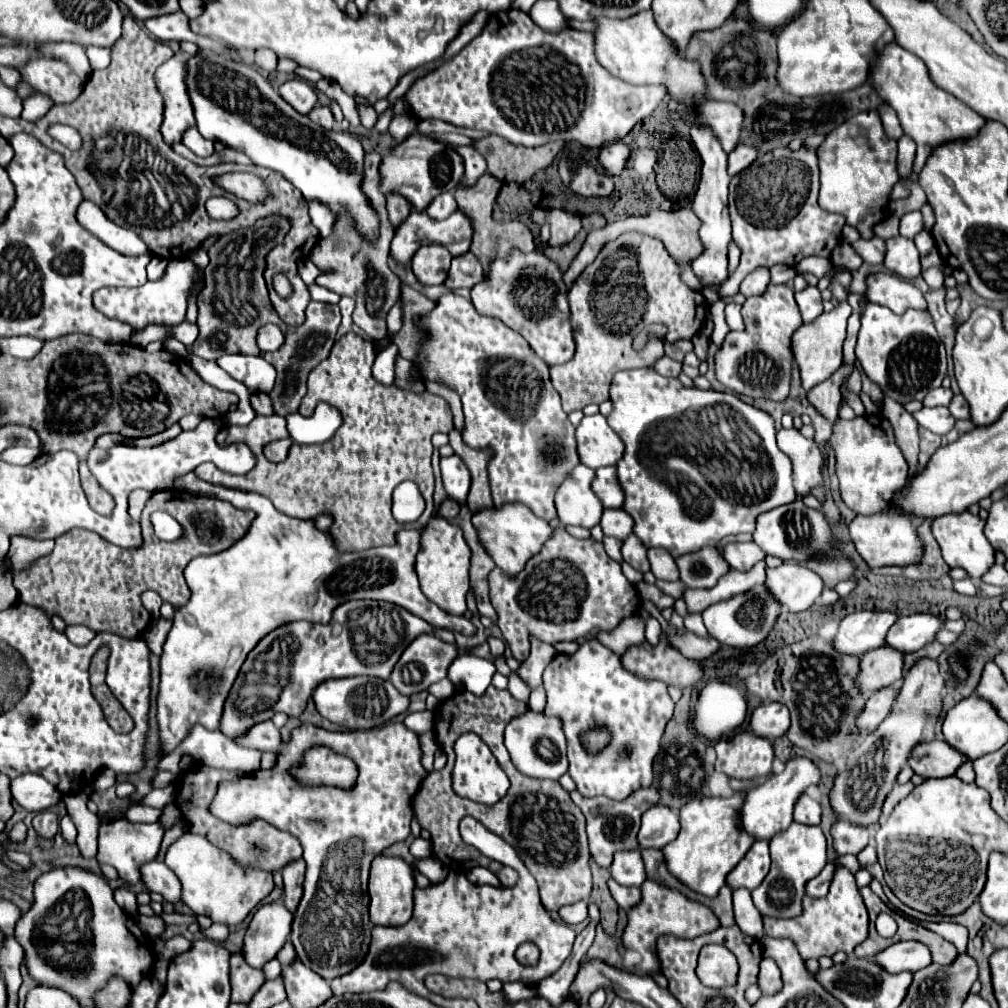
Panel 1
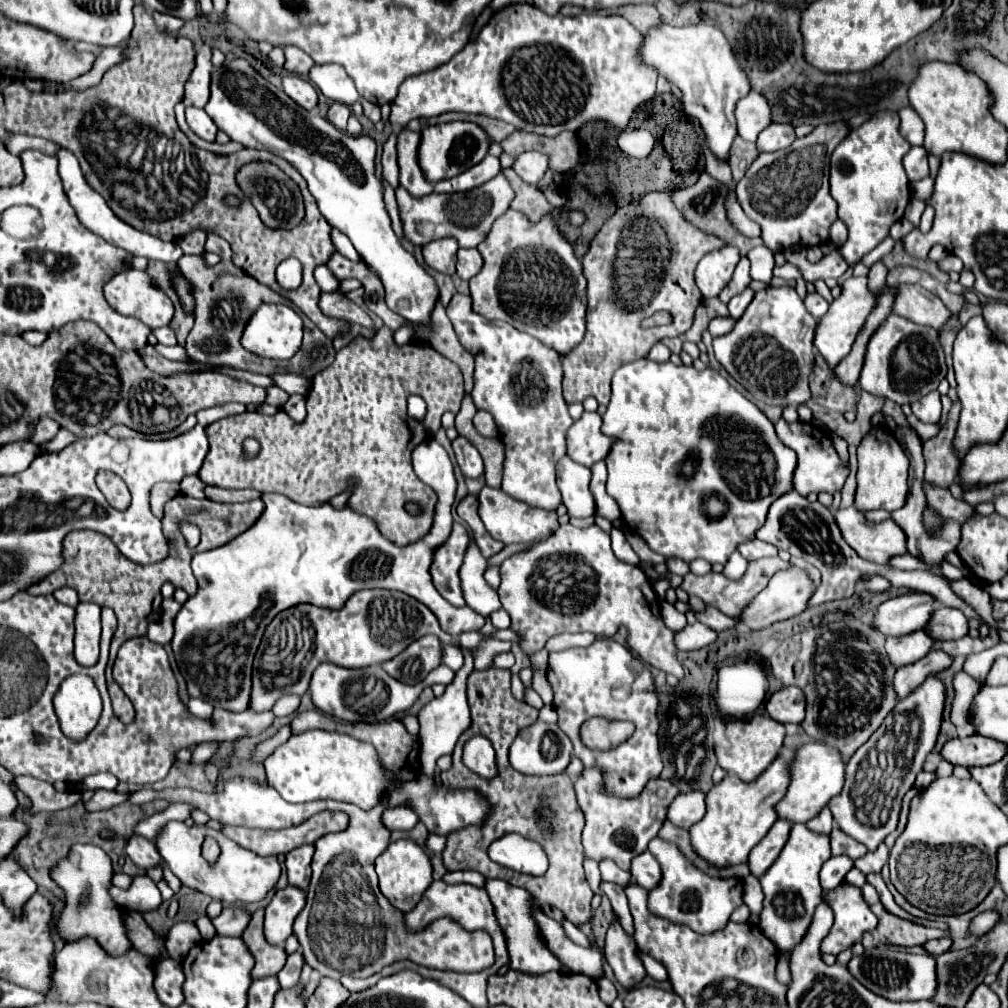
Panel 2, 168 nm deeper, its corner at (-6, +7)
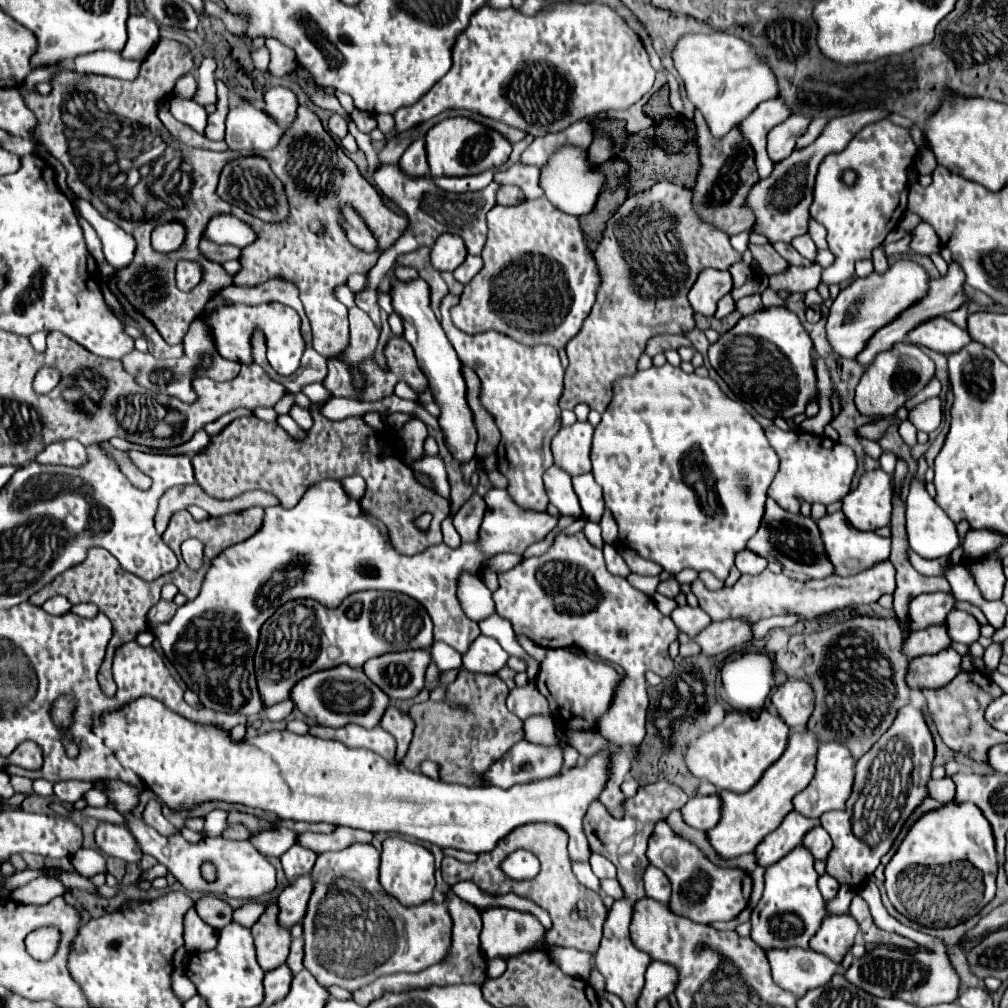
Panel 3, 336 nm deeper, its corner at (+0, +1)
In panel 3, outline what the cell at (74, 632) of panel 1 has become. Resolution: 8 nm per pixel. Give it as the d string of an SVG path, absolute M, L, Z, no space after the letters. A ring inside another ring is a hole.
M77 604L71 608L71 612L77 616L83 616L83 618L93 618L93 616L97 616L99 610L95 604Z

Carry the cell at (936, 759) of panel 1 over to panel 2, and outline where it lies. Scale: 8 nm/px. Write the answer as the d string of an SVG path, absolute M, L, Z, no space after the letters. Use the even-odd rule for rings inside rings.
M967 736L967 738L953 738L943 744L941 758L951 762L953 766L987 766L1003 758L1003 750L1007 746L1001 742L993 742L991 738L983 736Z

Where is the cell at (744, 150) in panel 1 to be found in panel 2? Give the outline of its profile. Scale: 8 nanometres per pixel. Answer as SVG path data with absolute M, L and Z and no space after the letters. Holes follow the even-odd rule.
M771 124L759 134L757 150L759 152L775 152L775 150L791 146L793 140L795 140L795 130L791 126Z

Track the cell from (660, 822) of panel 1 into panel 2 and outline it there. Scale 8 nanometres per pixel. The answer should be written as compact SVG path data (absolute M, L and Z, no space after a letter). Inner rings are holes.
M695 790L687 794L679 794L669 810L667 810L667 822L675 824L677 828L689 830L695 822L699 822L705 814L705 794Z

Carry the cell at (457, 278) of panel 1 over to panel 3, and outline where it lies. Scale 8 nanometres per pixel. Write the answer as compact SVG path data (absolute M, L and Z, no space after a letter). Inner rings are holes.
M469 254L469 256L465 258L465 262L463 262L453 274L455 274L455 278L457 278L461 284L467 284L467 282L471 282L473 276L479 274L481 268L483 268L481 256L471 256L471 254Z

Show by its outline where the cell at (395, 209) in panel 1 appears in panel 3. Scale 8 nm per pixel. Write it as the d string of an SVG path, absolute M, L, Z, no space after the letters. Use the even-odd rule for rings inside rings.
M423 138L415 140L405 150L399 164L401 164L401 168L405 168L405 172L409 172L409 176L427 176L429 164L427 164L427 152L425 152L425 140Z

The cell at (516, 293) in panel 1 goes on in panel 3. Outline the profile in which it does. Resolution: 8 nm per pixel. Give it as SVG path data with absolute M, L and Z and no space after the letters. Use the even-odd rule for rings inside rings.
M535 198L517 206L493 206L487 214L487 224L489 234L481 254L485 266L465 286L461 302L451 308L453 324L467 334L495 330L527 346L549 344L557 350L565 348L565 344L581 330L601 286L599 268L587 248L579 218L557 212L557 208L553 208L545 198Z

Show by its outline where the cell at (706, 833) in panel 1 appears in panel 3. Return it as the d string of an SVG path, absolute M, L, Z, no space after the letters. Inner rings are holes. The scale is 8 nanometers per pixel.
M805 730L805 732L791 734L783 756L763 774L763 778L749 792L745 794L733 794L727 790L719 792L725 808L721 812L719 824L707 834L709 834L713 848L723 858L735 858L735 856L753 852L767 834L779 828L783 818L793 810L793 796L805 790L815 776L817 748L819 748L819 740L815 732Z

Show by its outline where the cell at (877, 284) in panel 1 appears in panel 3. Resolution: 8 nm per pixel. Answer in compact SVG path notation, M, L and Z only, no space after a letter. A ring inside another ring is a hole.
M941 316L937 320L929 320L929 324L921 324L921 328L915 328L913 332L909 332L909 342L949 356L953 352L959 352L963 346L967 346L971 342L971 338L965 330L961 330L959 326L955 326L953 322L949 322Z

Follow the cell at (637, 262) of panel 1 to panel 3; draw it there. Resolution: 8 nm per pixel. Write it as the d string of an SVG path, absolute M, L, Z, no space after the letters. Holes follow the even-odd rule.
M659 182L645 192L629 196L607 222L603 240L595 250L603 280L597 304L579 334L565 346L569 368L559 404L563 410L573 410L579 402L585 402L603 414L613 398L613 382L637 372L637 360L651 336L687 334L693 330L693 308L687 302L687 294L697 274L705 268L729 270L729 266L741 262L741 254L733 250L729 234L705 224L693 212L691 200L693 190Z

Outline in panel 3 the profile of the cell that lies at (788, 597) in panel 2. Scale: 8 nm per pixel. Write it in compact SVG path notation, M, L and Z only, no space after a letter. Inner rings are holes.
M743 620L711 622L693 640L701 646L703 654L717 656L725 650L731 650L731 648L741 646L743 642L751 640L751 626L745 624Z

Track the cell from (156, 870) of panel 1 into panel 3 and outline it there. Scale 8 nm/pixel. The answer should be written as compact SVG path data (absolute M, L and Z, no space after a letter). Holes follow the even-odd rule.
M99 822L97 830L95 830L95 842L105 854L121 858L125 862L139 862L143 856L141 850L137 848L137 842L131 836L131 832L125 830L125 826Z

